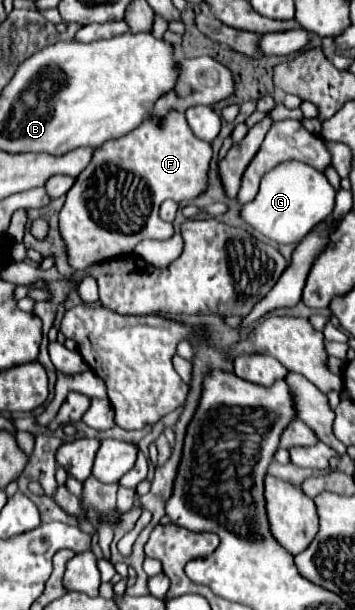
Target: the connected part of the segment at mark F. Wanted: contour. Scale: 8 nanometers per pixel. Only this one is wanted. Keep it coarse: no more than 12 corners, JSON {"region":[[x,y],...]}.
{"region":[[152,113],[94,149],[60,233],[78,271],[168,239],[210,143]]}

